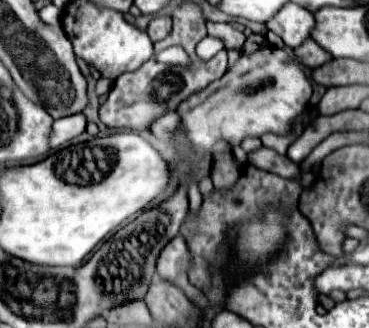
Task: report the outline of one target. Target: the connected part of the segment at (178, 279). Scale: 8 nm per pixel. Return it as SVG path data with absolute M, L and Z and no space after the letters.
M176 235L158 255L156 259L156 273L176 285L180 285L180 289L184 289L184 293L190 297L190 301L200 297L200 291L190 285L188 277L186 277L186 269L190 263L190 253L186 247L184 237Z

